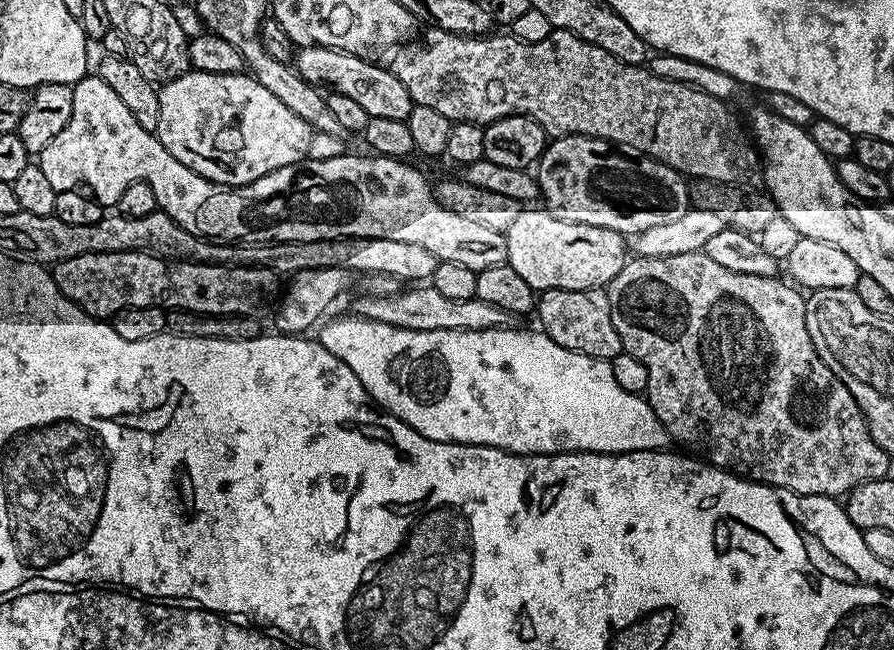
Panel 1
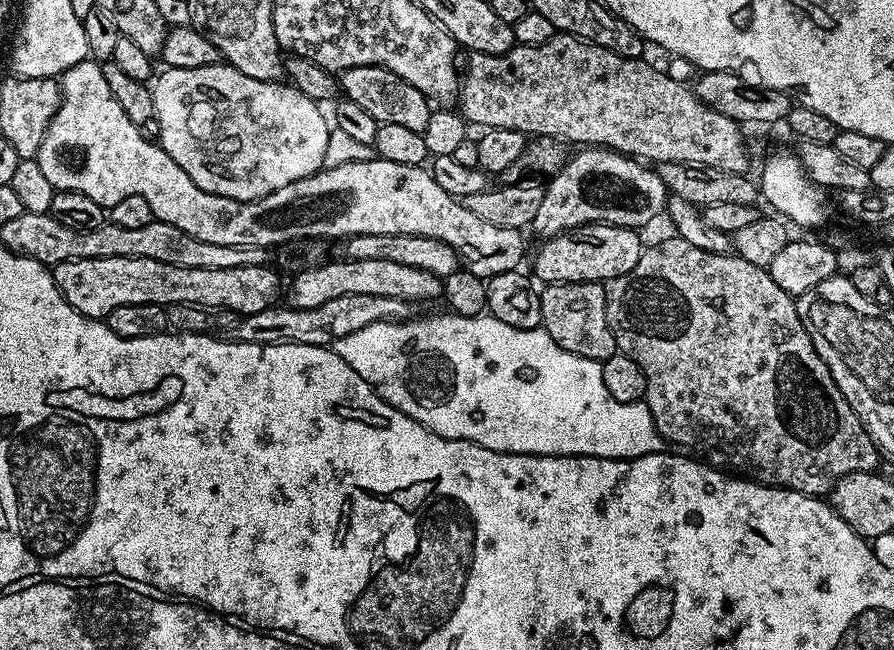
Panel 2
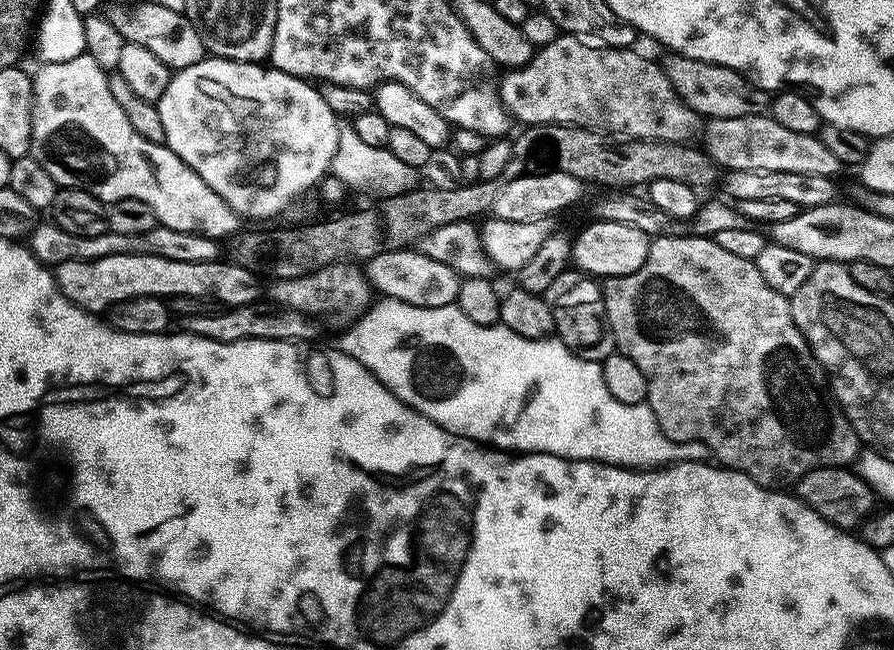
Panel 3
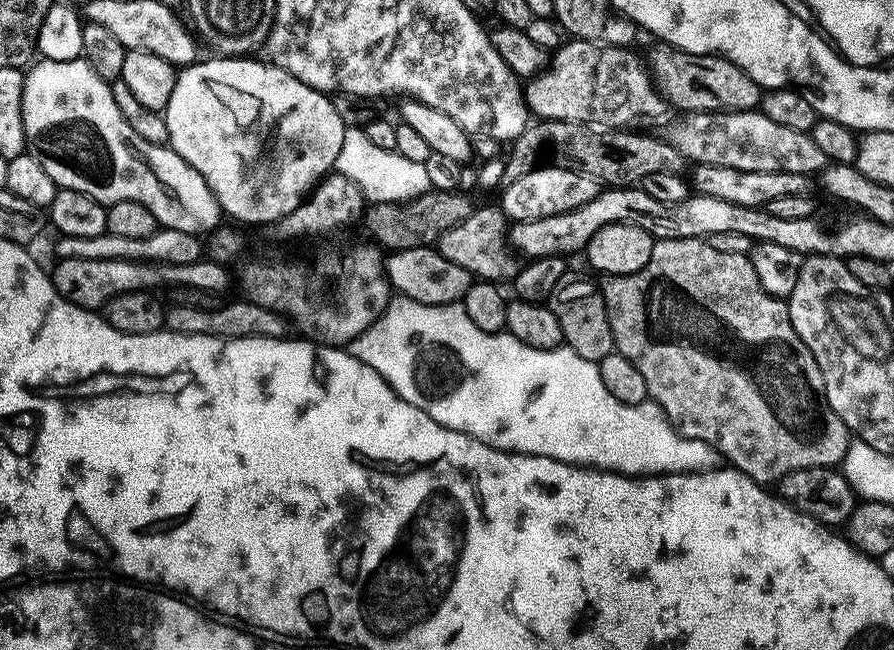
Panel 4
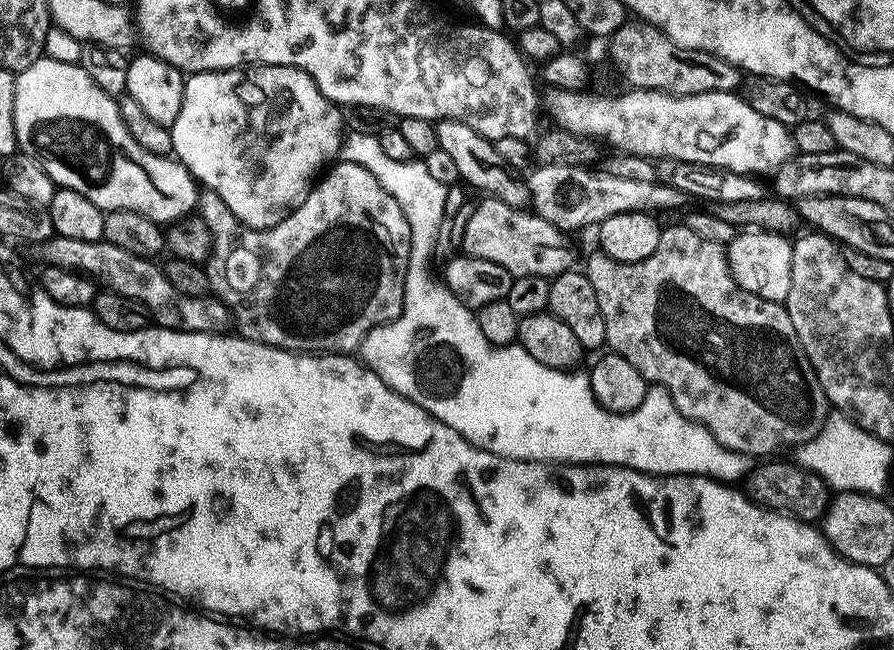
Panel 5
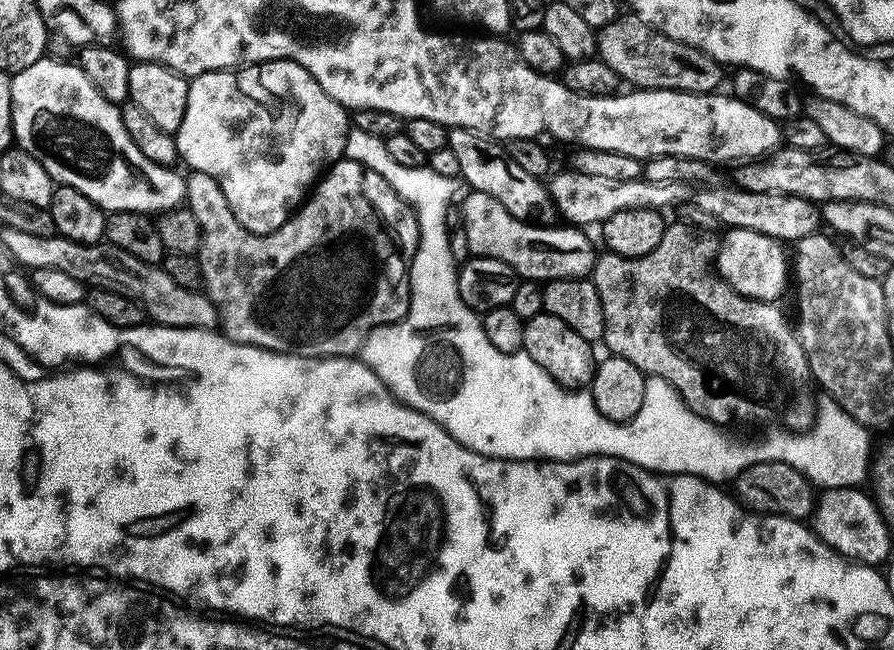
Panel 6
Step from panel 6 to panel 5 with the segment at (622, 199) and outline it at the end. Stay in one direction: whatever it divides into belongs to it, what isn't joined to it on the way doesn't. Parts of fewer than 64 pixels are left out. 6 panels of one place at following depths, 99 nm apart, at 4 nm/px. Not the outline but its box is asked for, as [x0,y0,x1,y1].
[526,164,686,234]

